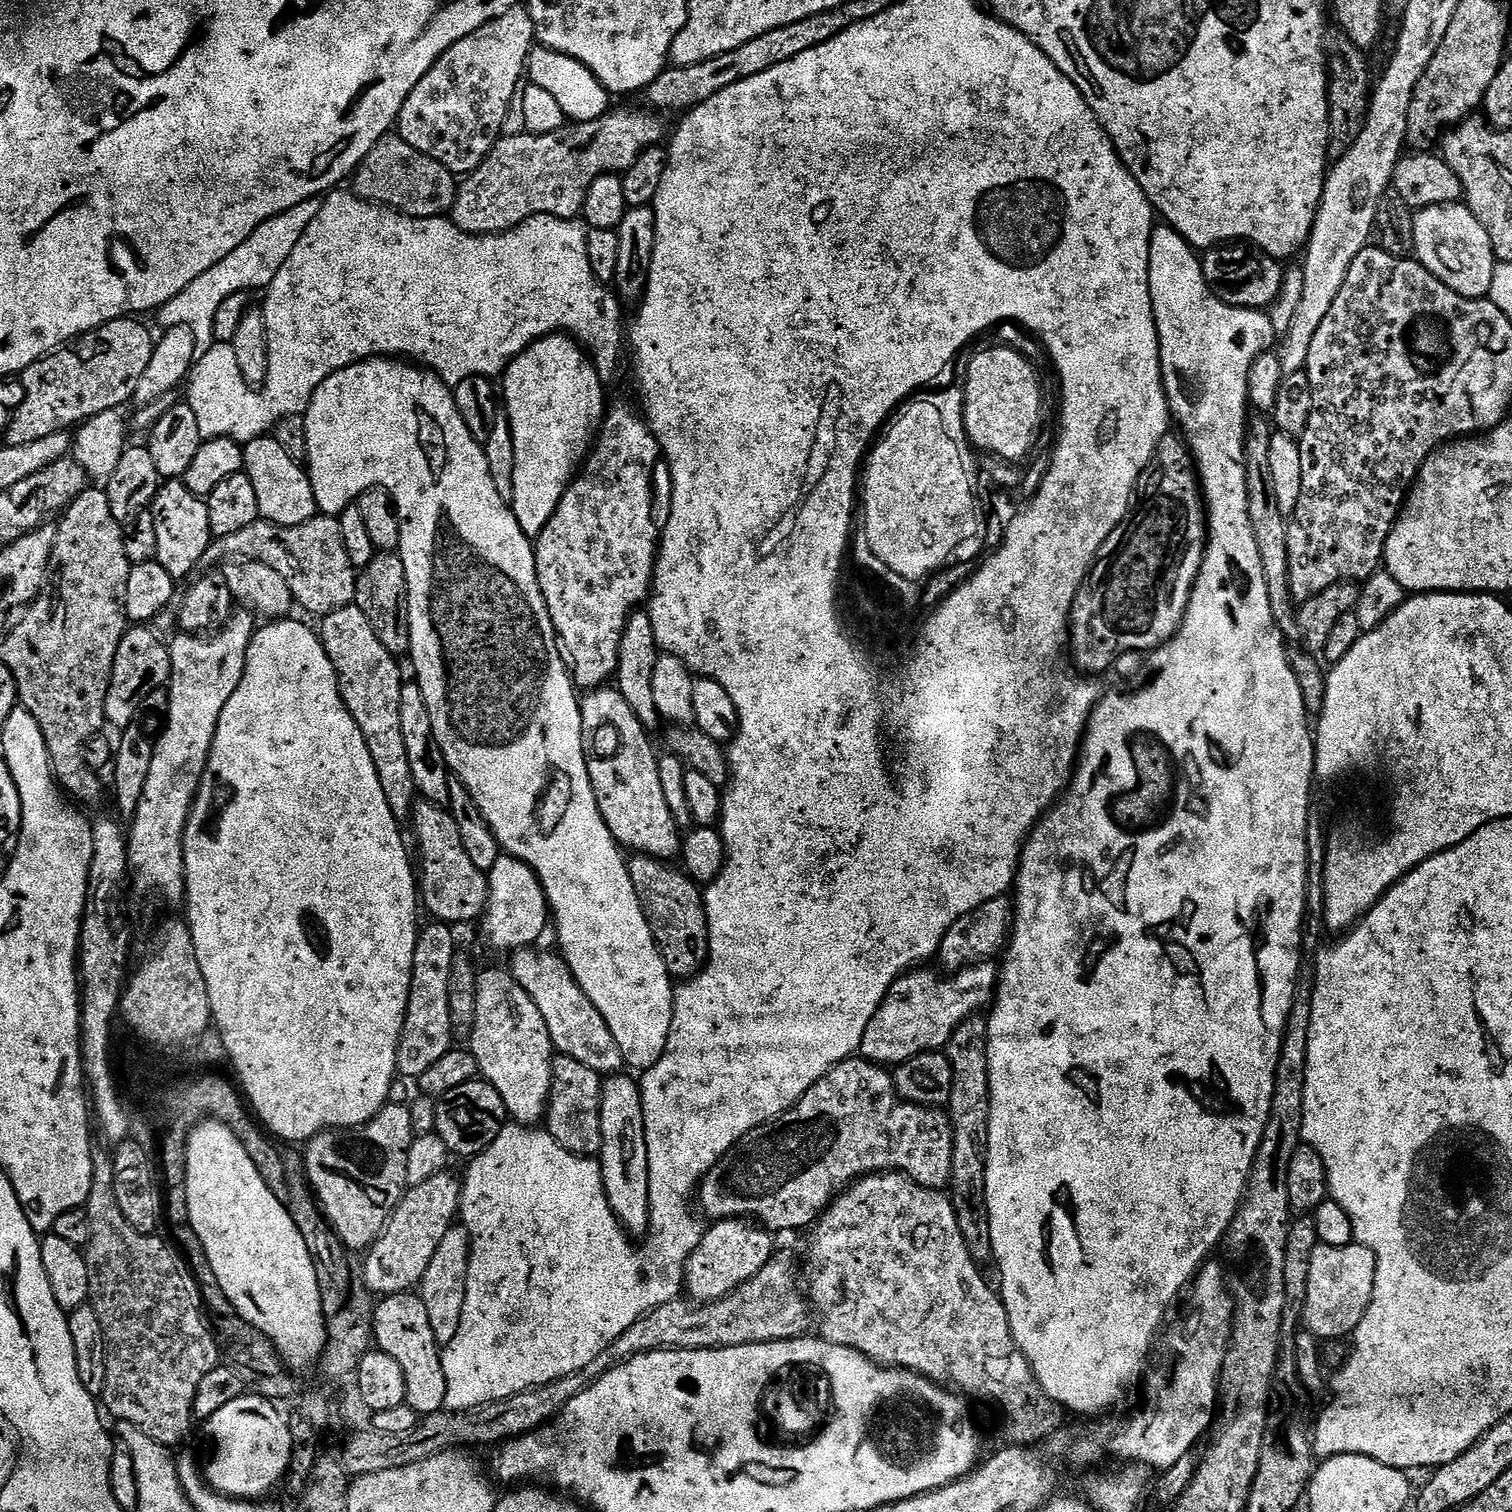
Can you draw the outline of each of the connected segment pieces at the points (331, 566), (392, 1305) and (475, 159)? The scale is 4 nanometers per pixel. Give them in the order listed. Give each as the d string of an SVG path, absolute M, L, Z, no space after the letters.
M317 514L311 520L302 522L298 526L278 526L266 519L259 519L246 530L238 530L238 534L230 534L213 539L212 545L206 550L204 564L208 566L223 565L227 556L245 556L254 562L266 562L266 566L278 570L282 578L286 578L286 586L290 586L293 601L300 604L308 612L313 612L316 618L329 616L334 610L342 610L356 598L356 577L358 570L350 562L350 554L346 554L346 542L342 538L342 526L335 516Z
M411 1291L383 1297L376 1306L372 1334L375 1347L390 1354L390 1358L395 1358L398 1366L402 1366L402 1374L406 1377L404 1403L411 1406L422 1418L445 1411L446 1370L442 1345L434 1338L430 1314L420 1295Z
M521 6L506 10L498 18L486 22L474 34L454 42L450 50L446 50L436 59L434 66L410 90L406 102L400 111L398 135L414 150L434 158L446 170L454 174L467 174L479 166L490 154L497 140L501 139L506 114L510 110L510 98L514 98L514 90L520 79L526 76L528 56L537 43L534 22L530 18L528 8Z

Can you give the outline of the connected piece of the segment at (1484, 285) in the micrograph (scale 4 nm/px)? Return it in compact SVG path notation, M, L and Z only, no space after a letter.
M1463 202L1422 208L1414 216L1414 256L1421 266L1430 270L1460 296L1475 300L1487 297L1497 266L1496 255L1490 246L1490 234L1482 230L1482 222Z

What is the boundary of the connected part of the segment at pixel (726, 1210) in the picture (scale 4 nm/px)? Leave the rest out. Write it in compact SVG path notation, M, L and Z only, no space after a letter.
M849 1058L840 1064L835 1064L821 1080L814 1082L806 1094L796 1103L789 1112L783 1112L775 1120L758 1126L753 1132L748 1132L739 1142L726 1153L714 1167L704 1175L704 1179L698 1185L698 1200L700 1196L700 1208L709 1216L709 1221L717 1220L742 1220L751 1218L755 1223L765 1227L773 1234L779 1232L796 1232L799 1228L811 1229L820 1219L824 1209L836 1199L840 1193L847 1190L851 1184L861 1180L864 1176L874 1176L882 1172L903 1172L914 1182L918 1182L927 1188L944 1190L952 1182L952 1159L954 1158L954 1134L952 1133L952 1117L947 1111L939 1108L924 1108L920 1104L909 1104L896 1095L896 1081L893 1073L887 1067L871 1064L863 1058Z

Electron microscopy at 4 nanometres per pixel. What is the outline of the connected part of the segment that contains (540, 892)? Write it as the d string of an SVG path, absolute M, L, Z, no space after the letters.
M502 854L488 873L488 907L480 920L485 940L494 949L510 954L533 947L549 924L548 900L536 872L520 859Z

